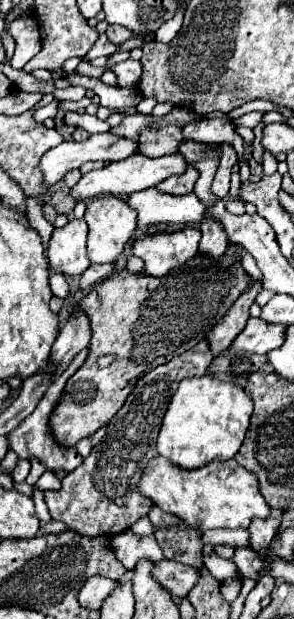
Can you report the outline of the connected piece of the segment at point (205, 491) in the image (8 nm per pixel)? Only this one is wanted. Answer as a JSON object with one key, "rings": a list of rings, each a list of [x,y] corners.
{"rings":[[[157,455],[151,459],[137,485],[139,493],[159,505],[165,513],[177,515],[191,527],[201,531],[227,527],[227,529],[247,529],[253,517],[269,517],[271,507],[259,495],[257,477],[241,467],[235,459],[213,461],[199,469],[181,469],[169,459]]]}

